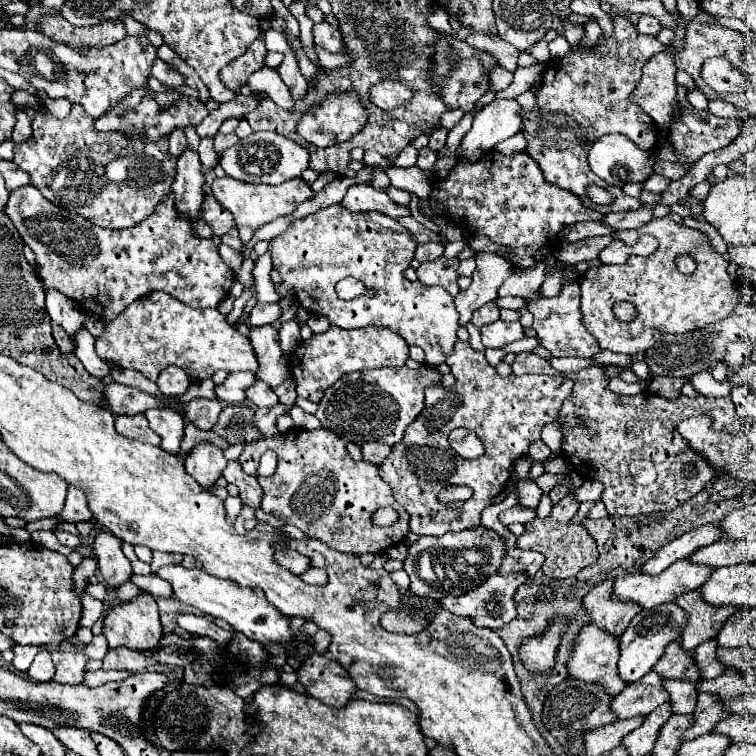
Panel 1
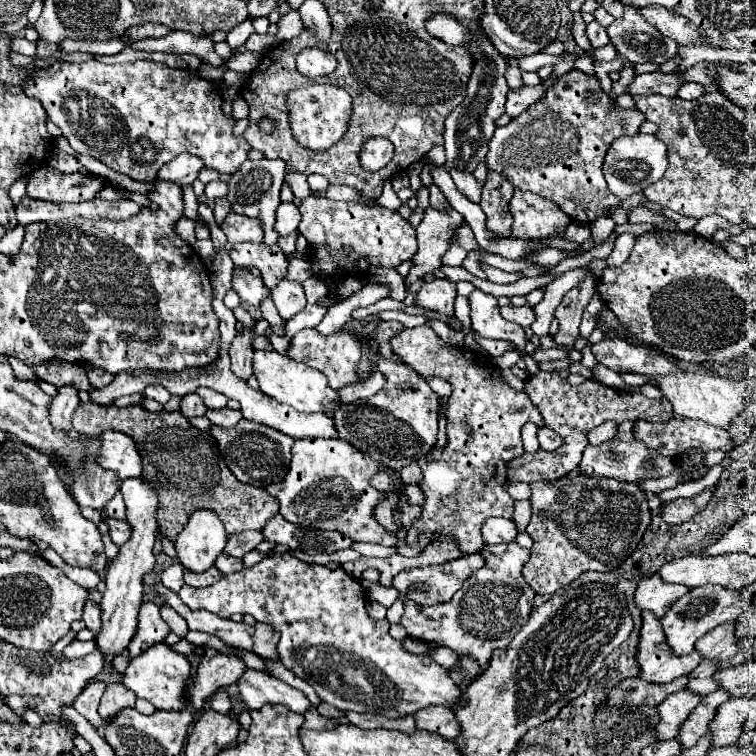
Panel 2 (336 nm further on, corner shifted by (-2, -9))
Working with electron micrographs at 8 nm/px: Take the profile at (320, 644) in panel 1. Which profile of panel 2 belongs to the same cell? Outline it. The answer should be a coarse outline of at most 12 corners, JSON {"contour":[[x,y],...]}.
{"contour":[[404,597],[388,609],[386,619],[390,623],[400,623]]}

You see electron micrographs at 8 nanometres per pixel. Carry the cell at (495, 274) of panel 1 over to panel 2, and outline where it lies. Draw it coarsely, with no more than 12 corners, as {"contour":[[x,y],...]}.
{"contour":[[488,173],[480,207],[488,229],[510,235],[512,185]]}

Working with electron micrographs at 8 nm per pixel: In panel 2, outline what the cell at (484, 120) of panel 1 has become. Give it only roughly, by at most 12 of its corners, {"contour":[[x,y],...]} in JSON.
{"contour":[[426,209],[406,285],[442,267],[464,217]]}

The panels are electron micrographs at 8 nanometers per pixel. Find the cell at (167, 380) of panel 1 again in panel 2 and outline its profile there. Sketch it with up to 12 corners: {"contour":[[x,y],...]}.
{"contour":[[196,393],[182,399],[184,417],[200,417],[208,409]]}

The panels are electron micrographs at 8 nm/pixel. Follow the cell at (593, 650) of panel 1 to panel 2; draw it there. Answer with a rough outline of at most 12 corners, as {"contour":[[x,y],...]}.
{"contour":[[642,611],[640,679],[670,683],[692,673],[702,655],[676,657],[660,619]]}

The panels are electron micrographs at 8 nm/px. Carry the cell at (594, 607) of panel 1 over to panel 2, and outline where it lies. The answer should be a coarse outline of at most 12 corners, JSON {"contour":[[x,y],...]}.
{"contour":[[658,575],[640,581],[634,599],[656,617],[686,593]]}

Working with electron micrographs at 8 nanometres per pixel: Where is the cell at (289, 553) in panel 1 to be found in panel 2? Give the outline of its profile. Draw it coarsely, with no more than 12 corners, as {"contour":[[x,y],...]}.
{"contour":[[270,553],[178,595],[280,633],[282,663],[342,711],[466,705],[366,613],[342,569]]}

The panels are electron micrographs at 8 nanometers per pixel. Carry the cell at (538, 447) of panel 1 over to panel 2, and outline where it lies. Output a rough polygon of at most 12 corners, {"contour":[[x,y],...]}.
{"contour":[[540,427],[540,449],[552,451],[562,445],[562,437]]}

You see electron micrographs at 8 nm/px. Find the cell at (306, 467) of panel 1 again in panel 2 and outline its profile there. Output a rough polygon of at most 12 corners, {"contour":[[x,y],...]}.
{"contour":[[300,439],[282,485],[294,525],[394,547],[372,515],[376,463],[342,439]]}

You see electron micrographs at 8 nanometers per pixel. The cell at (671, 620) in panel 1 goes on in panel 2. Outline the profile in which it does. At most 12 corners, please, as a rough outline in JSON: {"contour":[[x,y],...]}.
{"contour":[[702,585],[662,617],[676,655],[746,611],[742,589]]}

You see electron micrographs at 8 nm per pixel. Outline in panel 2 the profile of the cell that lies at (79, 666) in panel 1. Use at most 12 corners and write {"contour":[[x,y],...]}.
{"contour":[[90,681],[76,697],[74,709],[94,727],[102,727],[98,717],[104,685]]}

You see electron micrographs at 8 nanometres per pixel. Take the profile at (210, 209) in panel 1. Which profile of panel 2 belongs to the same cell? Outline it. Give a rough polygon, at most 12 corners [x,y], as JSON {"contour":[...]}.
{"contour":[[238,243],[234,265],[256,267],[268,291],[286,277],[278,245]]}

